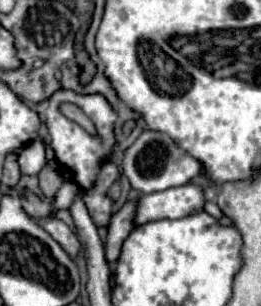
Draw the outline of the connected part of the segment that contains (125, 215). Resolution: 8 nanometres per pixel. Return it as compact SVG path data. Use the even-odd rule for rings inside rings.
M137 200L127 202L119 212L111 216L111 224L107 228L107 244L105 244L105 258L109 264L113 264L119 258L123 240L135 228L135 224L131 222L131 218L135 218L135 202Z

